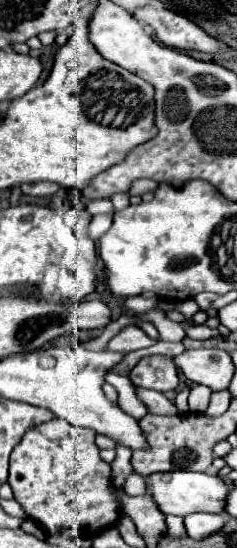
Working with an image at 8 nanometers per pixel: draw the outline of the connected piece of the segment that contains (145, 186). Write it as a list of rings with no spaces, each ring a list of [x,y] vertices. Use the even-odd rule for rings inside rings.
[[[137,179],[137,181],[133,181],[129,193],[131,195],[143,195],[143,193],[155,191],[155,189],[157,189],[157,183],[155,181],[151,181],[151,179]]]

